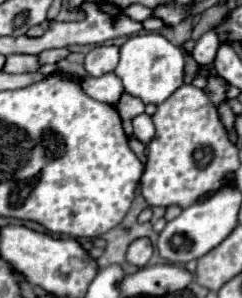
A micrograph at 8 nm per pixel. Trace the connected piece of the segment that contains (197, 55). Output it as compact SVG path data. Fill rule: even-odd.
M209 30L197 40L197 44L193 48L193 58L199 66L209 66L215 62L217 50L219 50L219 38L213 30Z

